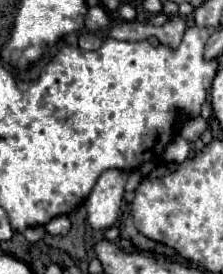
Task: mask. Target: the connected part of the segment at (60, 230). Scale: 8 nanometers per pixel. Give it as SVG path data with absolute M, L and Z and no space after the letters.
M59 215L51 223L45 225L45 231L51 235L67 235L69 229L71 229L71 221L65 215Z

